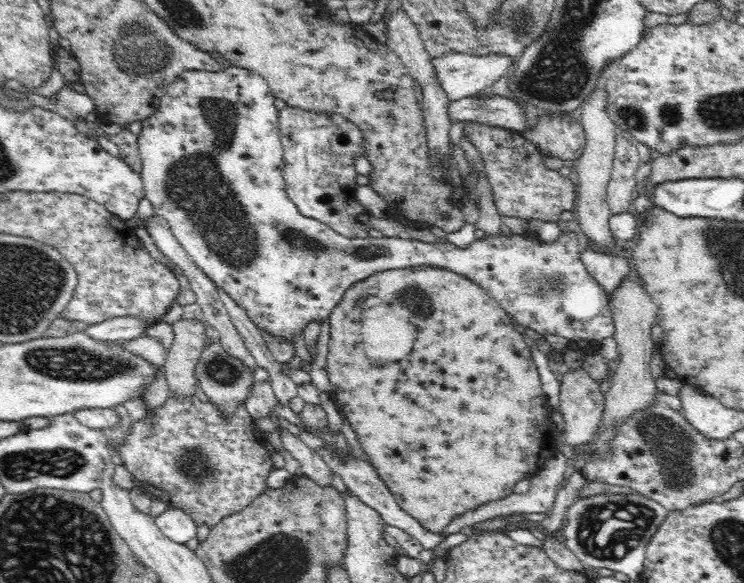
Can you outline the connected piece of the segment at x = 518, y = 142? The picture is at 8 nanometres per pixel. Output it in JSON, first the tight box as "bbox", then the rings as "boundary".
{"bbox":[464,122,576,223],"boundary":[[[469,122],[464,137],[482,151],[486,173],[490,177],[494,199],[502,216],[521,219],[544,220],[561,223],[564,210],[574,213],[576,208],[576,187],[572,181],[549,170],[544,165],[544,157],[534,144],[528,142],[521,133],[501,128],[488,128],[479,122]]]}

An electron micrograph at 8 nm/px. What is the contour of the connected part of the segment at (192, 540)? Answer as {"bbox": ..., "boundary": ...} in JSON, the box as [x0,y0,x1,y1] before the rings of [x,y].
{"bbox":[157,510,198,548],"boundary":[[[171,510],[164,513],[157,520],[158,529],[170,540],[189,548],[194,548],[198,543],[198,527],[190,516],[183,510]]]}

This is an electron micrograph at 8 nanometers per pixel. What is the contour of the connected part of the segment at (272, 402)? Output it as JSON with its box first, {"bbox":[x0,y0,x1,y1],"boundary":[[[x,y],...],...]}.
{"bbox":[246,366,278,419],"boundary":[[[260,366],[258,368],[259,370],[253,376],[253,385],[250,390],[252,395],[246,400],[246,407],[254,419],[269,417],[278,402],[270,375]]]}

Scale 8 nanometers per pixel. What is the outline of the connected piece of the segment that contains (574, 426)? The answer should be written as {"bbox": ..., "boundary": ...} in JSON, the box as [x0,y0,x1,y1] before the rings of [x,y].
{"bbox":[559,368,606,448],"boundary":[[[584,368],[575,369],[565,375],[562,380],[560,410],[564,413],[567,422],[567,429],[559,438],[562,443],[559,446],[569,446],[576,448],[582,444],[589,444],[596,437],[596,432],[600,428],[600,422],[606,412],[606,399],[602,395],[602,388]]]}

